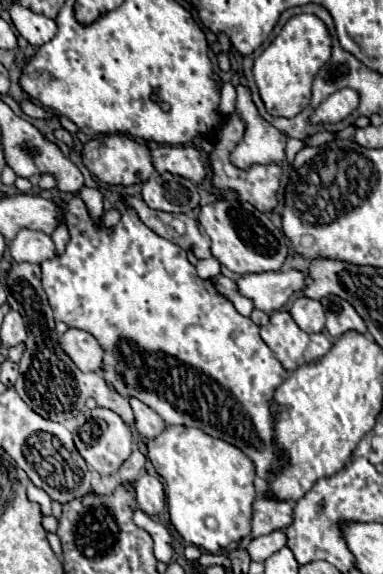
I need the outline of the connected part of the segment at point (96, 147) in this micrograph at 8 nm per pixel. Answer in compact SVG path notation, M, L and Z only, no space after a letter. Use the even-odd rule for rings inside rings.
M102 135L102 137L90 139L82 149L82 161L94 177L98 177L102 183L108 183L108 185L144 183L150 179L150 175L154 175L154 165L152 165L148 147L136 143L128 135Z

